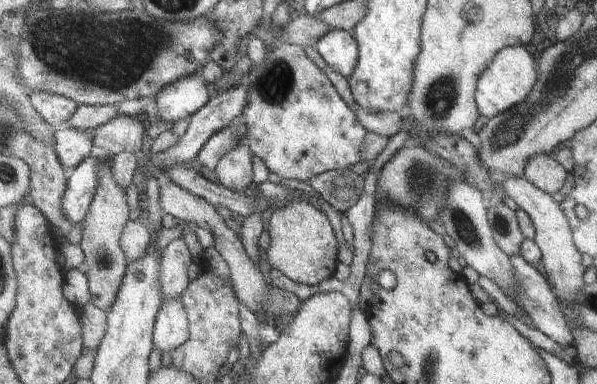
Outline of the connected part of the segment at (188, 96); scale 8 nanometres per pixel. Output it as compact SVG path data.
M199 72L182 77L179 81L166 85L157 96L159 118L162 121L176 122L192 118L213 94L209 83Z

